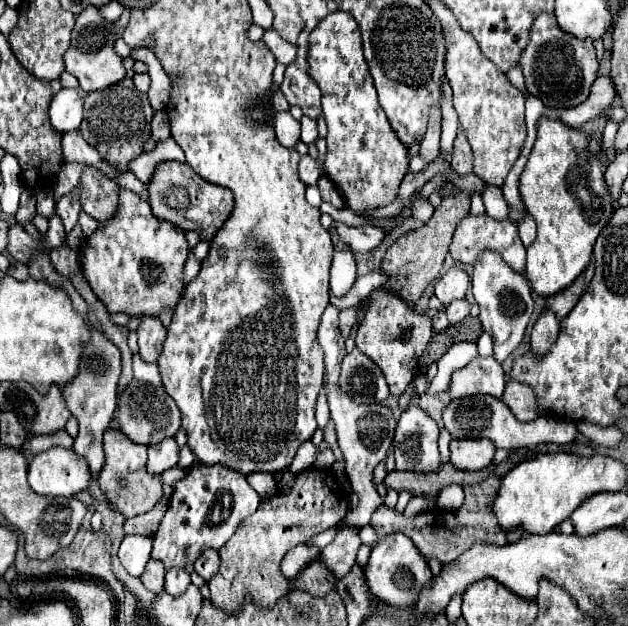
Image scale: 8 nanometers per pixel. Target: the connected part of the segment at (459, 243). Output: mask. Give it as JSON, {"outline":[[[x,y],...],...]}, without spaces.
{"outline":[[[487,214],[479,216],[479,218],[465,216],[457,224],[455,234],[453,234],[453,242],[449,246],[449,254],[453,256],[453,260],[461,262],[461,264],[473,264],[483,250],[495,250],[517,272],[523,272],[523,268],[525,268],[525,246],[523,246],[521,238],[519,238],[517,224],[513,220],[509,220],[509,218],[495,220],[495,218],[489,218]]]}

